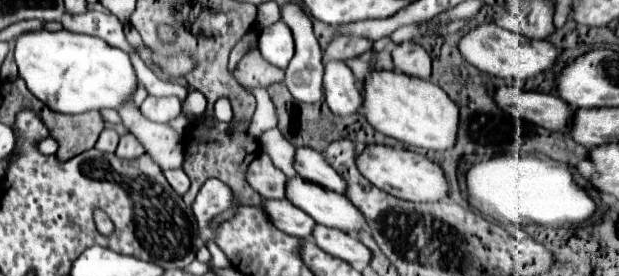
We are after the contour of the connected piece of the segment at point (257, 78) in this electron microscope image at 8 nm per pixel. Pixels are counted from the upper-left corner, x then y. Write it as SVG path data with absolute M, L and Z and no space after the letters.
M256 49L254 53L246 53L234 73L236 81L242 87L268 87L272 83L284 81L284 71L270 65Z

